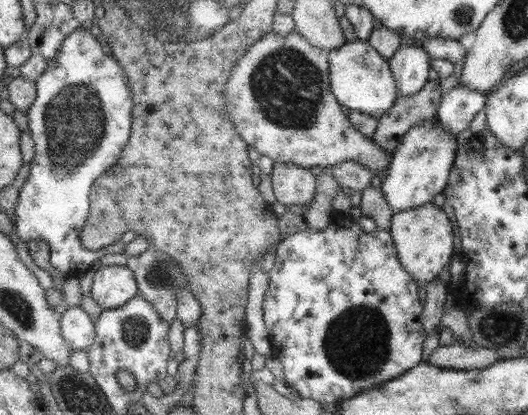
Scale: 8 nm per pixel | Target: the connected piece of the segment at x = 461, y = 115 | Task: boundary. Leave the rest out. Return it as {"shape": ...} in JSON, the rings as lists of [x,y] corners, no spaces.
{"shape":[[[457,84],[441,96],[435,117],[443,130],[456,136],[468,127],[472,117],[484,107],[484,102],[485,95]]]}

